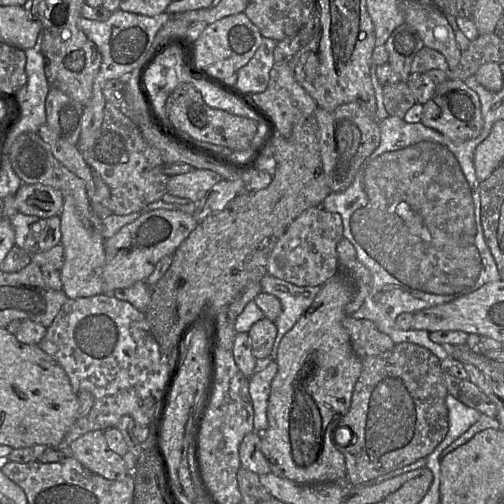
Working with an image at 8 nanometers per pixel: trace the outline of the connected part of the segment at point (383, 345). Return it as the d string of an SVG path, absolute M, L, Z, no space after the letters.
M347 315L343 320L343 326L349 335L354 353L362 361L386 352L395 345L371 320L356 319Z

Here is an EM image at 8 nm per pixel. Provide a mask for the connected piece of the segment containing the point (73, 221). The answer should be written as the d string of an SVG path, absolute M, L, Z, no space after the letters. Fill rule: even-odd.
M65 196L61 218L61 241L64 264L60 270L62 290L69 299L90 297L104 293L102 270L105 263L104 241L101 233L91 233L78 218L73 198Z

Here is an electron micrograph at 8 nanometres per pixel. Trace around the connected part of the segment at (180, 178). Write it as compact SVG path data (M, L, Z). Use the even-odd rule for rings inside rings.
M193 169L190 172L170 176L167 192L179 198L198 202L216 183L223 179L208 169Z

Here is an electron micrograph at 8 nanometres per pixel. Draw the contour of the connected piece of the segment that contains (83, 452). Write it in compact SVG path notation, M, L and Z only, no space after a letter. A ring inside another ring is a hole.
M92 430L80 436L71 443L67 453L108 480L119 481L129 475L123 457L110 449L103 430Z

